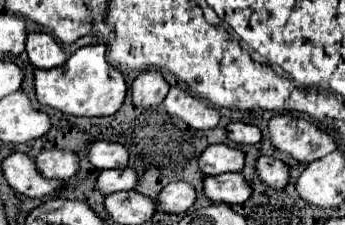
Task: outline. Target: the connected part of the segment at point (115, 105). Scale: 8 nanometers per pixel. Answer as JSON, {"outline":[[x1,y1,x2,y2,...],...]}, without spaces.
{"outline":[[83,46,65,64,39,70,35,68,35,90,41,106,51,106,71,116,109,116,119,110,125,100,127,86,119,70,107,64,105,46]]}

